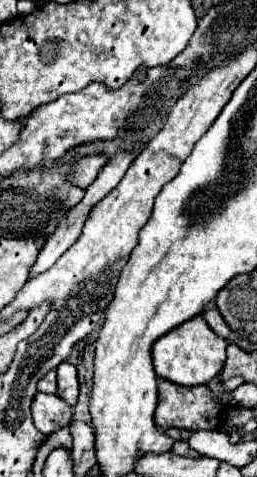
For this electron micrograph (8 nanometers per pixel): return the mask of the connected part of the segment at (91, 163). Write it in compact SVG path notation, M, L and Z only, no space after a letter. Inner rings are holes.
M94 153L94 155L84 155L78 163L72 165L72 175L70 175L70 183L80 187L80 189L88 189L94 179L98 177L98 173L102 171L102 167L108 163L108 157L104 153Z

